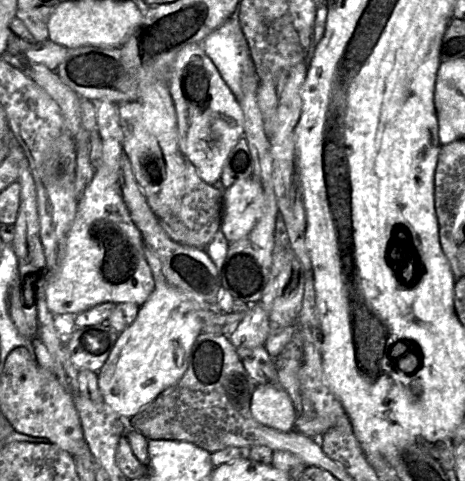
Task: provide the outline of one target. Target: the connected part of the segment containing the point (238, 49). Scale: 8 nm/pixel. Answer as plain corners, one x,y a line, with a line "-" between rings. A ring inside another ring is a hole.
237,14
209,34
201,47
215,64
239,103
242,99
243,75
251,72
254,64

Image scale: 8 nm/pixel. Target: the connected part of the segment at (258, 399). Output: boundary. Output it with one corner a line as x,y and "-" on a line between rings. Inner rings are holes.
260,385
254,391
251,412
259,423
281,432
290,432
295,426
295,410
289,395
278,385

